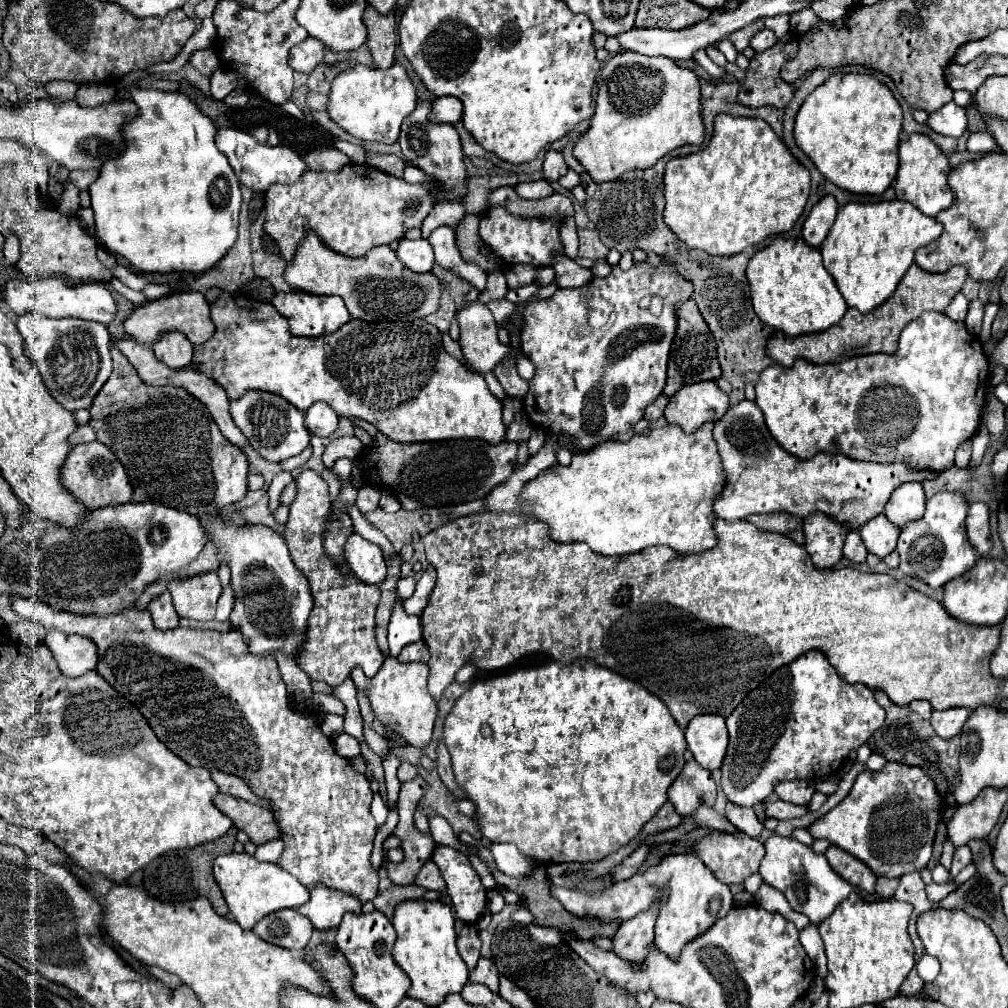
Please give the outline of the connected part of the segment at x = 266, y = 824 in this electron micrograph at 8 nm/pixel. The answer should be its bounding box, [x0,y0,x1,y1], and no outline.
[213,793,279,845]

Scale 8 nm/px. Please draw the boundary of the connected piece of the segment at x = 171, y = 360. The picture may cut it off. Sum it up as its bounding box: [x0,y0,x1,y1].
[153,331,193,369]

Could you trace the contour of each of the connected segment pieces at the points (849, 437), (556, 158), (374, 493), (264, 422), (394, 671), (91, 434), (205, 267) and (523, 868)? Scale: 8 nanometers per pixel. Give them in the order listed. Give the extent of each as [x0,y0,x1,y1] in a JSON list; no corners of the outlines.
[[755,311,989,471],[543,151,567,181],[357,485,381,513],[229,391,309,463],[351,657,439,749],[71,425,95,445],[89,84,241,275],[491,843,539,877]]

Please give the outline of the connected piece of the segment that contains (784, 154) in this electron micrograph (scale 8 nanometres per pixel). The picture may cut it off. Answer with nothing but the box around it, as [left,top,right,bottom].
[663,115,809,255]

